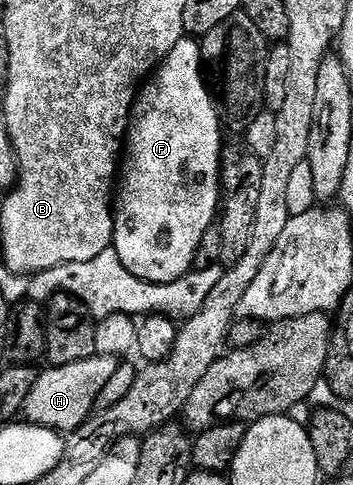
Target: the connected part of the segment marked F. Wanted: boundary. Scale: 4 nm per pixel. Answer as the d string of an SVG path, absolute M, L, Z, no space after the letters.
M183 35L180 43L168 51L168 55L162 60L156 75L141 86L136 98L136 107L130 112L130 127L124 142L124 160L120 165L120 184L116 189L116 216L114 219L114 240L112 248L118 254L121 263L134 276L141 280L152 282L152 284L168 285L173 280L180 279L185 273L192 269L196 247L200 247L200 239L215 224L220 213L220 202L222 199L222 151L224 148L224 126L218 120L218 112L214 106L214 100L210 97L210 91L204 76L204 62L202 60L202 47L195 38Z

